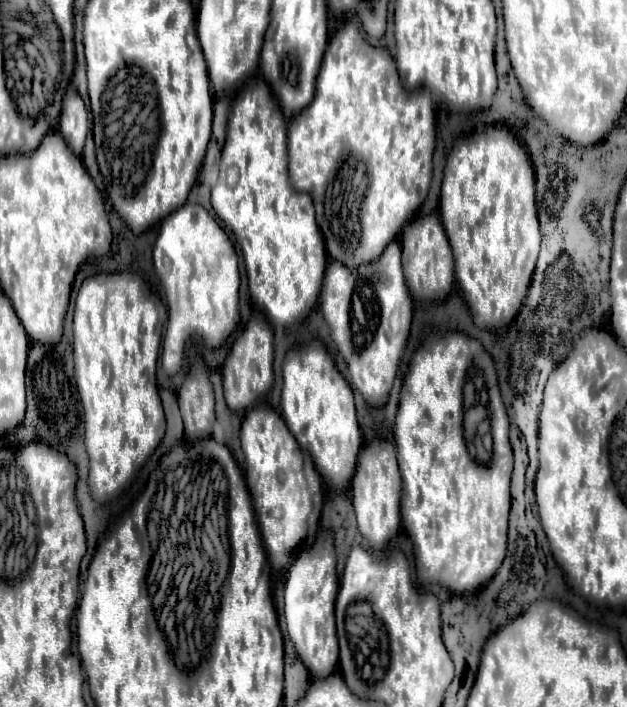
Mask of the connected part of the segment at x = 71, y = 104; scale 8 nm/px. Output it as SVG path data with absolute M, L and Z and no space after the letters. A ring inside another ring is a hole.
M73 86L67 88L67 94L63 98L63 108L61 108L61 120L59 120L59 130L61 136L65 138L67 146L79 156L83 146L85 146L85 136L89 130L89 120L87 120L87 110Z

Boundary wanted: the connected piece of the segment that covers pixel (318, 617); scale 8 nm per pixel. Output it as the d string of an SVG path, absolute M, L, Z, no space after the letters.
M319 532L315 544L297 554L289 568L285 582L285 614L287 632L299 658L313 678L327 678L335 672L339 660L339 644L335 634L335 598L337 598L337 574L335 574L335 550L333 536Z

